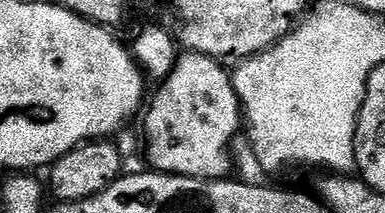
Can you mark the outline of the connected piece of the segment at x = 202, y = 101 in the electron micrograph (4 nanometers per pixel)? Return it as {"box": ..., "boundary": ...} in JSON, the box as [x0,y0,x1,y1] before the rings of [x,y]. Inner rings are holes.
{"box":[145,51,244,180],"boundary":[[[183,51],[174,64],[174,69],[167,74],[166,79],[157,85],[158,93],[154,96],[154,101],[145,109],[146,112],[146,160],[151,169],[155,172],[161,172],[167,176],[187,176],[197,180],[225,180],[231,174],[230,172],[230,143],[234,140],[234,135],[240,132],[244,124],[242,114],[242,104],[238,101],[238,95],[234,89],[234,82],[229,71],[225,72],[223,65],[199,52]]]}

